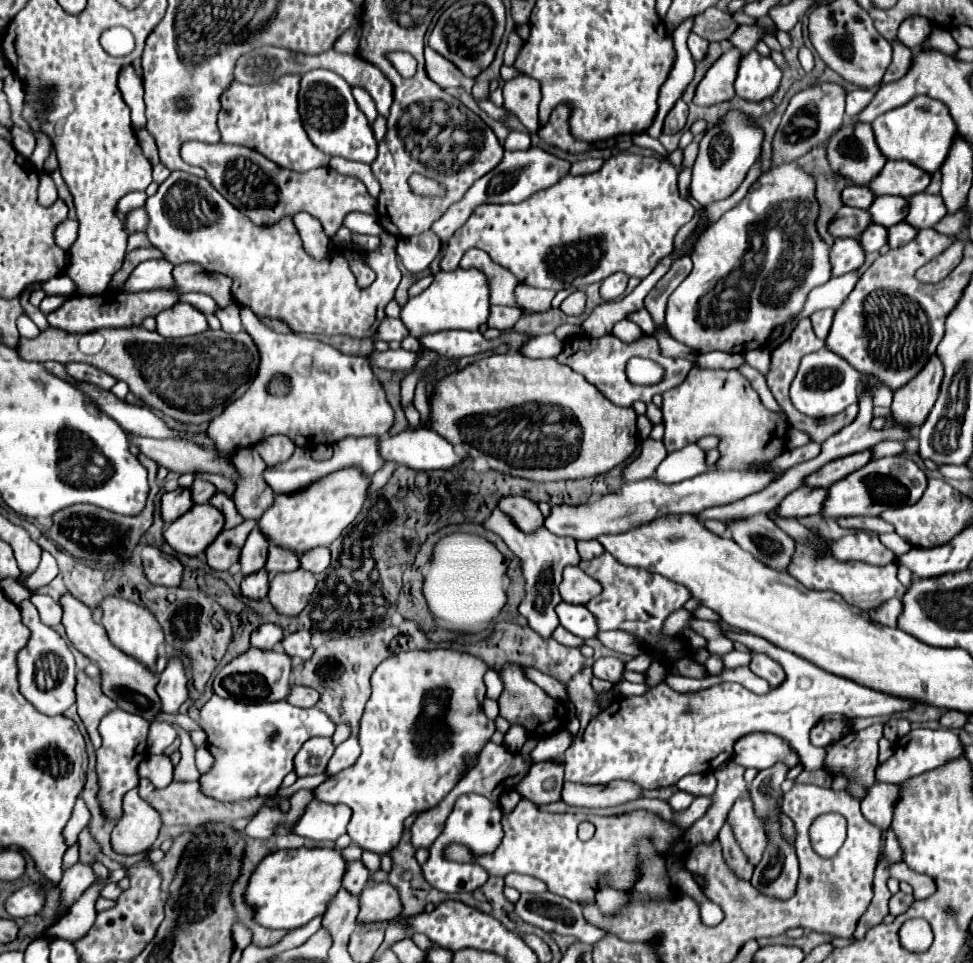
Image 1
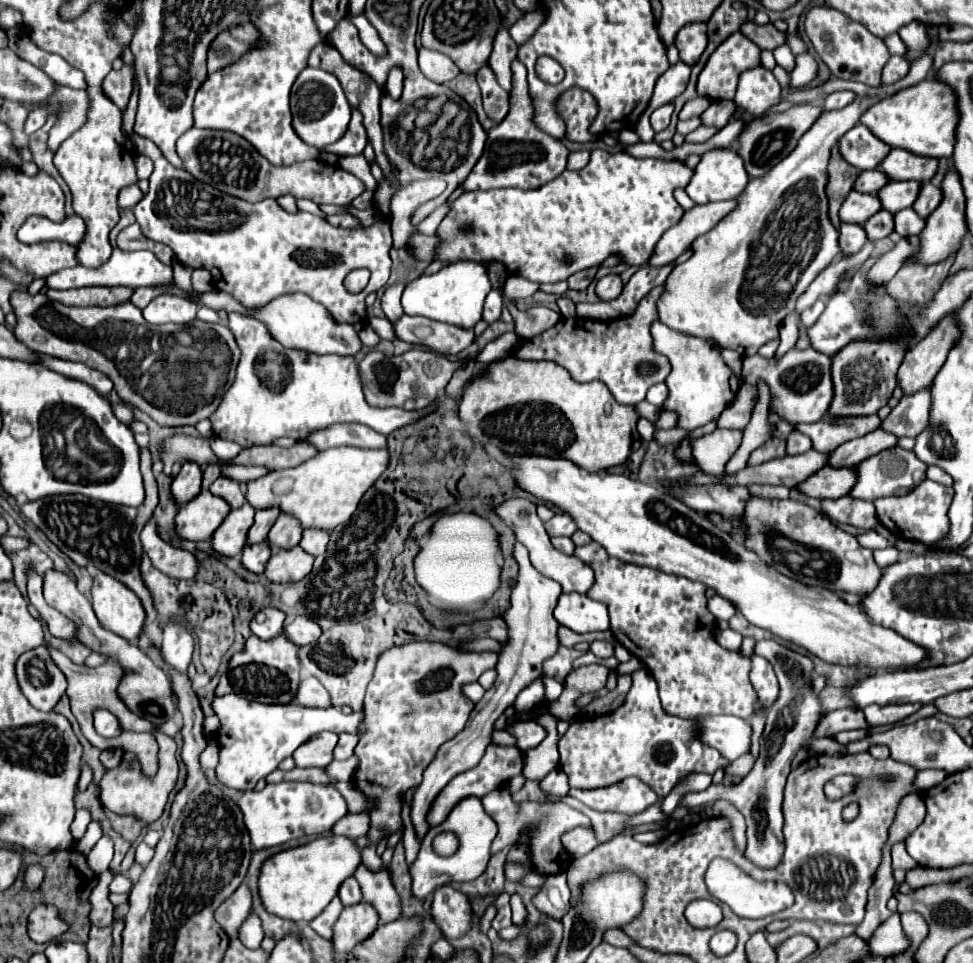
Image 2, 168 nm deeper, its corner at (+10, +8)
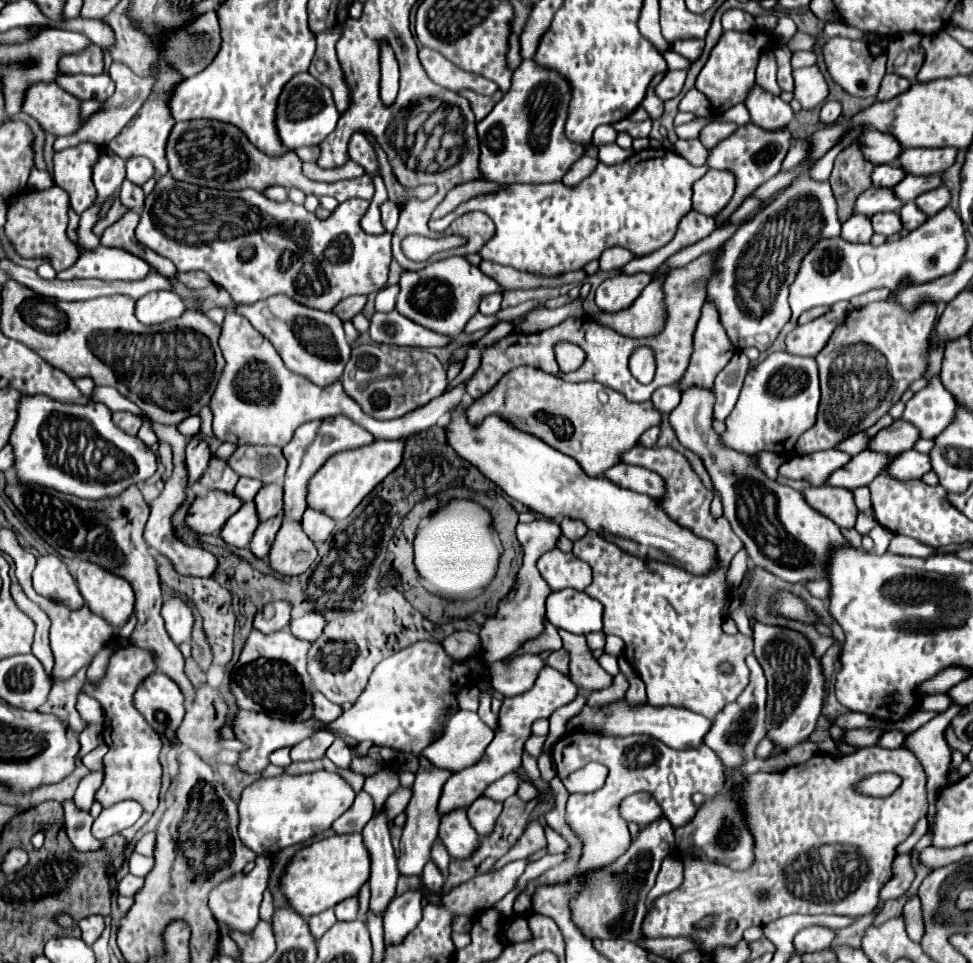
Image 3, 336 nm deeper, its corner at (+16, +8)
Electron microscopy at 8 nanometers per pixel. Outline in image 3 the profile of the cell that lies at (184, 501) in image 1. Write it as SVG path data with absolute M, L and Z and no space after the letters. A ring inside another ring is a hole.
M192 439L188 445L186 445L186 471L188 471L188 485L194 485L204 469L208 467L208 461L210 461L210 449L204 441L196 441Z

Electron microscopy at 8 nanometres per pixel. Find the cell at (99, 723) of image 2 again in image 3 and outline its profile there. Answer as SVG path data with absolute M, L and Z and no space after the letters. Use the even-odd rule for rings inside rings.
M84 693L78 695L76 711L80 713L80 717L86 725L104 725L104 711L100 709L100 703Z

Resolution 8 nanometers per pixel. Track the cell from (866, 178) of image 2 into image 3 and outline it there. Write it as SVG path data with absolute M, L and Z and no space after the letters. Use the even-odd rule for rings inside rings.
M876 165L872 171L872 185L874 187L894 187L904 179L904 171L898 165Z

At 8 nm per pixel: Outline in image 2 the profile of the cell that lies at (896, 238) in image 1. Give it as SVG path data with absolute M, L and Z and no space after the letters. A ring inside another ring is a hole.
M902 209L898 215L894 215L894 223L896 223L896 233L900 233L902 237L910 237L910 235L918 235L926 221L912 209Z

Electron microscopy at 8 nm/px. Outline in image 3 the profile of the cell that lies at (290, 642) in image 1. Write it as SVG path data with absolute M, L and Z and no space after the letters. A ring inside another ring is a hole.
M306 613L302 617L296 617L288 625L290 633L294 637L300 637L302 641L316 641L324 629L324 617L320 613Z

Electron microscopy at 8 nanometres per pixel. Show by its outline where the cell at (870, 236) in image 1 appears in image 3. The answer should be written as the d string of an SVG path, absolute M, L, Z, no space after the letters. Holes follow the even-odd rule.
M886 211L886 213L876 213L870 217L872 221L872 227L874 227L874 233L882 233L882 235L894 235L902 229L902 223L900 223L900 215L894 213L894 211Z

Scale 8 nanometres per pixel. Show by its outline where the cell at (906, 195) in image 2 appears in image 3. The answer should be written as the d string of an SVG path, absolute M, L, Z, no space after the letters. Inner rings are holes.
M906 175L898 185L892 187L892 191L896 193L896 197L900 197L900 201L910 203L914 201L918 195L922 195L924 191L936 189L940 187L940 175L928 175L928 177L916 177L916 175Z

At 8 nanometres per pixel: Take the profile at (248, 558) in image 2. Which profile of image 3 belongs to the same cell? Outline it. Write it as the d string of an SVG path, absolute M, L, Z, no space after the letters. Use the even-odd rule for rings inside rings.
M282 513L276 515L274 519L264 521L262 525L258 525L258 529L256 529L256 533L254 533L254 537L252 537L250 545L248 545L248 549L252 551L254 557L264 559L264 557L268 555L270 545L272 545L272 541L274 541L280 525L282 525Z

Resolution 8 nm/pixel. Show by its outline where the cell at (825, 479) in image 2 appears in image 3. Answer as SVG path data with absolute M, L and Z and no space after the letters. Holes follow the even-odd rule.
M862 451L844 465L844 469L836 469L832 477L828 477L826 485L832 487L844 487L844 489L858 489L862 485L868 485L876 475L880 475L888 463L892 461L892 455L882 455L874 451Z

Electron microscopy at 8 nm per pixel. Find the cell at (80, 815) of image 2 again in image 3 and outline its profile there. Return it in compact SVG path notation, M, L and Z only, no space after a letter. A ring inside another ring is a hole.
M90 773L80 781L76 795L74 795L74 805L80 811L90 811L90 807L94 803L94 793L100 787L100 783L102 783L102 773Z

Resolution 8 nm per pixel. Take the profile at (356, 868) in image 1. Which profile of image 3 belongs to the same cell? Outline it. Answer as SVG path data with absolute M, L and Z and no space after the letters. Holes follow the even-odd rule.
M348 897L348 901L340 901L334 907L338 921L354 921L358 919L358 897Z

